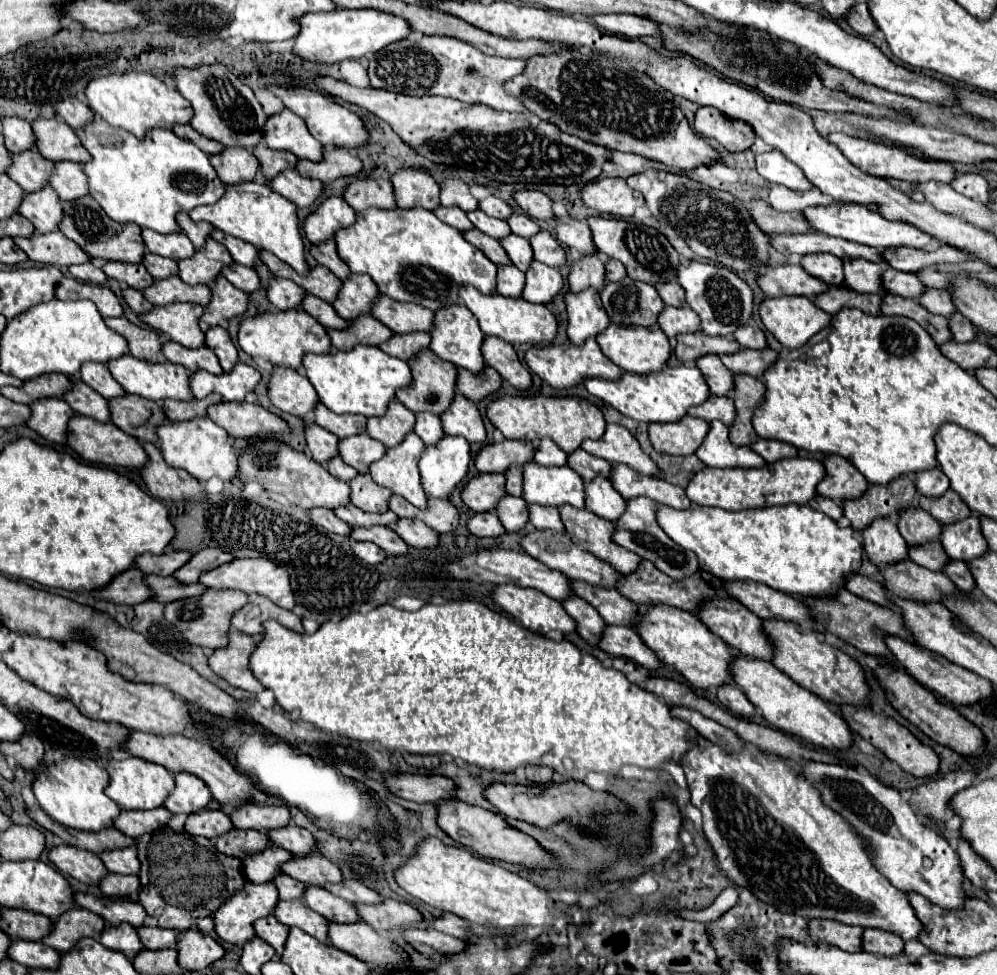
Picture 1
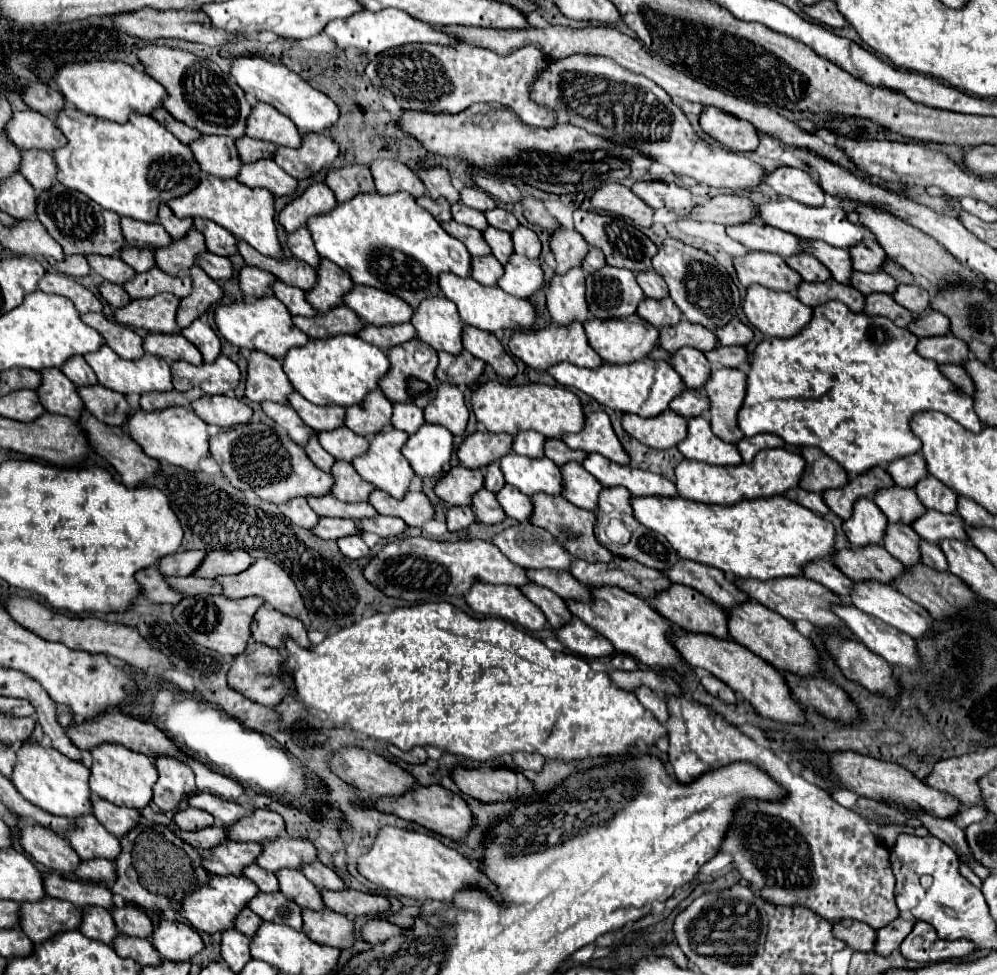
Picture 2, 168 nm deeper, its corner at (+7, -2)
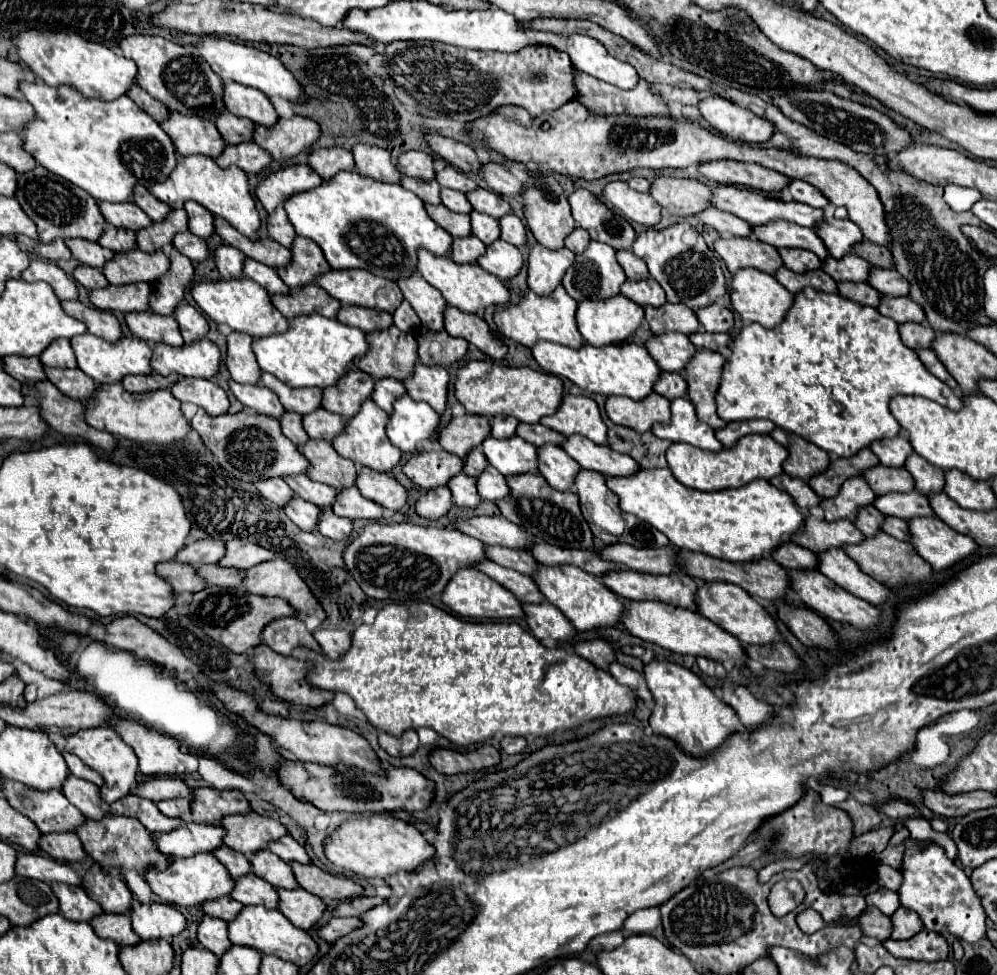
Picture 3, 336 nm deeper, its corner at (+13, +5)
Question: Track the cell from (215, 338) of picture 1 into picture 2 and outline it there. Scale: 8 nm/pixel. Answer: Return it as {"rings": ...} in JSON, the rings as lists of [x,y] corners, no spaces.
{"rings":[[[201,319],[193,321],[187,329],[181,331],[183,337],[187,337],[195,347],[201,351],[205,363],[213,363],[221,355],[221,341],[215,335],[215,331]]]}

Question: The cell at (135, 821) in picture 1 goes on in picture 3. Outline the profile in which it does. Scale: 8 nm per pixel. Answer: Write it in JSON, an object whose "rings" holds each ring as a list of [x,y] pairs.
{"rings":[[[69,774],[67,780],[63,782],[61,792],[87,818],[99,820],[107,814],[107,806],[99,798],[99,788],[95,784],[91,784],[89,780],[83,780],[83,778],[77,778],[77,776]]]}

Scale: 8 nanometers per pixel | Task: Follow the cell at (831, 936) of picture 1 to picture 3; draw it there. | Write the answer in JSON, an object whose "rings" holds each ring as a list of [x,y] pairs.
{"rings":[[[869,906],[861,916],[859,916],[859,926],[863,928],[865,936],[875,936],[877,940],[887,940],[893,932],[893,922],[891,916],[885,916],[879,908]]]}

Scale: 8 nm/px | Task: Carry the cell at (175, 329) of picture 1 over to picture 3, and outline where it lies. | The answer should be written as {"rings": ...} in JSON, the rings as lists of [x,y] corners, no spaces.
{"rings":[[[123,284],[123,286],[105,286],[89,292],[89,300],[99,310],[119,310],[119,312],[143,312],[149,306],[151,284]]]}

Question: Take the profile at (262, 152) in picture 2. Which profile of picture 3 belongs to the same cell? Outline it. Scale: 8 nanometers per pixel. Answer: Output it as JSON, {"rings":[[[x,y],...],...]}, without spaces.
{"rings":[[[229,112],[215,116],[215,126],[227,144],[247,142],[247,140],[251,140],[251,134],[253,134],[253,122],[251,120],[233,116]]]}

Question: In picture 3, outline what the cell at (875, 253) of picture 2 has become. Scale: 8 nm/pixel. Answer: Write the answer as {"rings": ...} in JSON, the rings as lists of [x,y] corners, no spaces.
{"rings":[[[827,218],[819,228],[815,228],[819,238],[823,240],[827,252],[833,258],[841,258],[851,252],[853,244],[863,240],[863,234],[857,224],[853,224],[849,218],[837,220],[837,218]]]}

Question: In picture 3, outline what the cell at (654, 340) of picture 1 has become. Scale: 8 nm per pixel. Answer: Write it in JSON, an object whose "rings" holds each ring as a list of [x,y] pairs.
{"rings":[[[623,294],[611,300],[583,300],[577,308],[577,328],[591,346],[625,342],[641,324],[643,308]]]}

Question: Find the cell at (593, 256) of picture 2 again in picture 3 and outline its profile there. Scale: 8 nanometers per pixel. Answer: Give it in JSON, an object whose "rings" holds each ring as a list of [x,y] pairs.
{"rings":[[[575,228],[575,232],[571,232],[571,236],[567,236],[567,240],[565,240],[565,246],[571,250],[571,252],[575,252],[575,254],[581,254],[585,248],[587,248],[587,244],[589,244],[589,232],[585,230],[585,228]]]}

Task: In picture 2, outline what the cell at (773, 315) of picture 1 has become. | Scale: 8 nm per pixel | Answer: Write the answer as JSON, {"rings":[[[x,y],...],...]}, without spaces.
{"rings":[[[751,285],[747,289],[745,301],[743,301],[743,313],[747,315],[749,323],[757,327],[765,337],[779,337],[779,339],[799,335],[807,327],[807,323],[811,323],[811,317],[813,317],[813,309],[803,305],[795,295],[771,291],[761,285]]]}

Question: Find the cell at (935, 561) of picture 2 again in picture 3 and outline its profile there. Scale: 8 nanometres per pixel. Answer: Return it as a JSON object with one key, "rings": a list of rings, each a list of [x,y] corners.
{"rings":[[[885,516],[883,524],[881,524],[881,530],[891,534],[897,540],[907,540],[907,522],[905,520],[899,520],[899,518],[893,518],[893,516]]]}

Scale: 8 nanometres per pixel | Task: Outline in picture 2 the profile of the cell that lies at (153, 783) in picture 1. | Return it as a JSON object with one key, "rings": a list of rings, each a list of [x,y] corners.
{"rings":[[[109,743],[95,747],[91,755],[93,755],[93,765],[91,765],[89,787],[93,795],[105,801],[111,801],[113,805],[119,805],[119,807],[143,809],[151,803],[153,785],[157,783],[157,767],[151,757],[133,753],[123,745],[109,745]]]}

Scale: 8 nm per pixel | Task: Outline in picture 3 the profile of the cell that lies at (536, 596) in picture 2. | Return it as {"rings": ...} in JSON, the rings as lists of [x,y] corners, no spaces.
{"rings":[[[481,560],[477,564],[473,564],[475,570],[481,570],[483,574],[487,574],[491,580],[495,580],[497,584],[501,584],[503,588],[507,588],[509,592],[515,594],[515,598],[519,602],[531,602],[531,604],[539,604],[543,602],[543,596],[541,592],[537,590],[535,582],[525,576],[525,574],[519,574],[517,570],[509,570],[509,568],[503,568],[491,560]]]}

